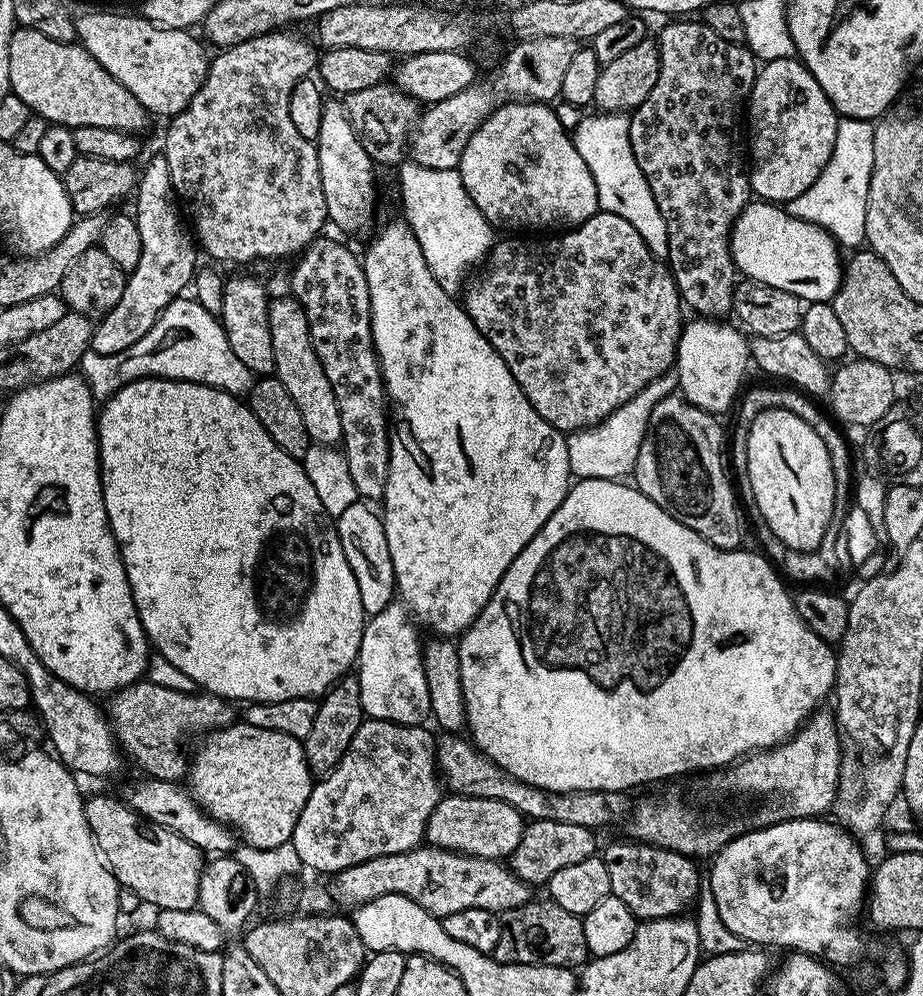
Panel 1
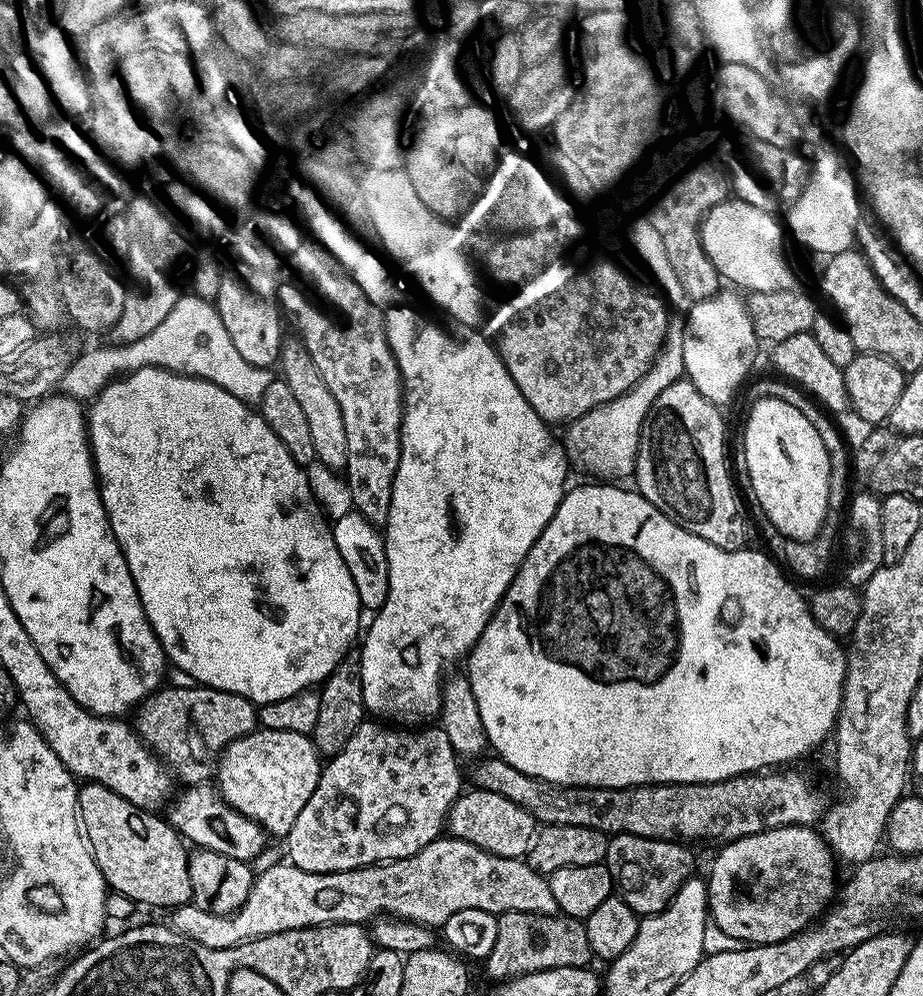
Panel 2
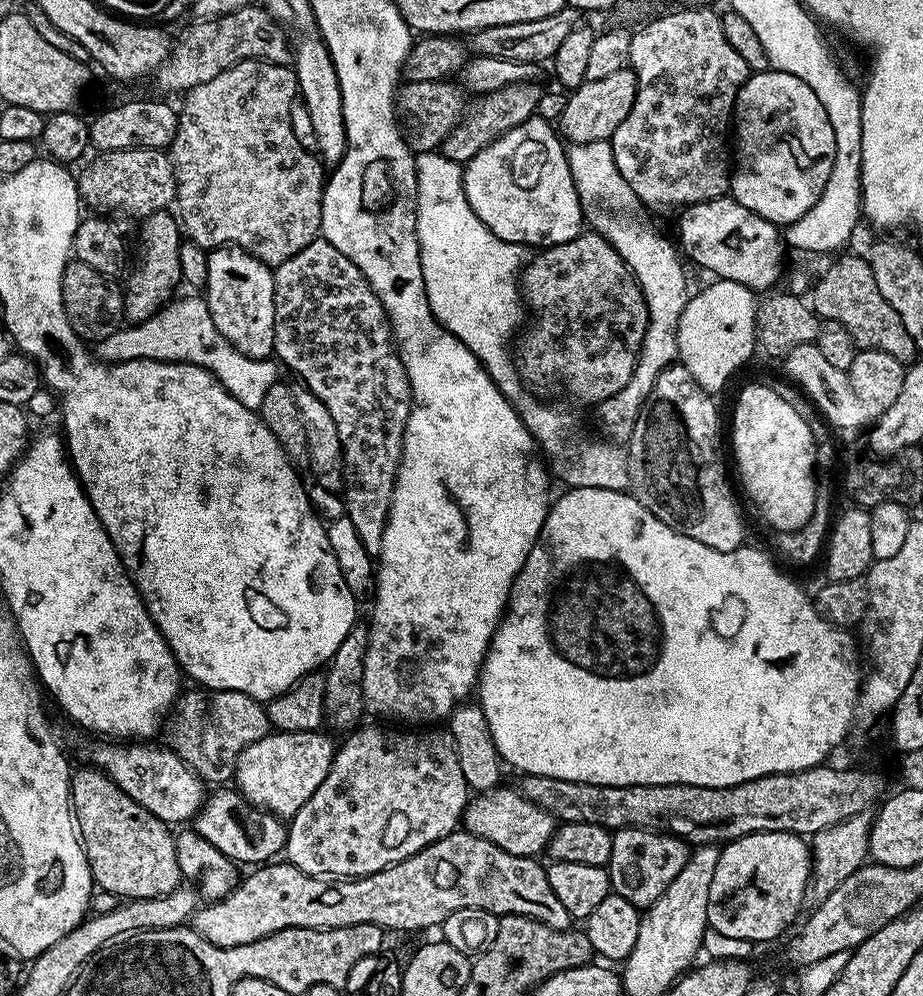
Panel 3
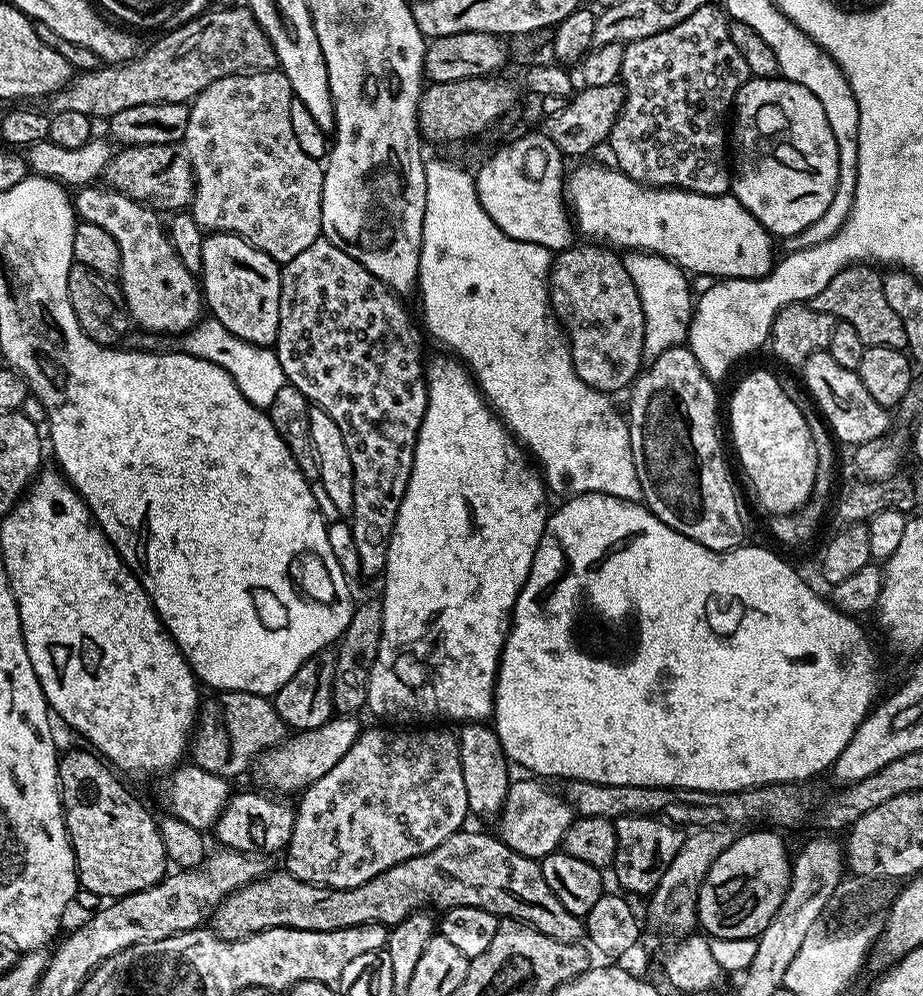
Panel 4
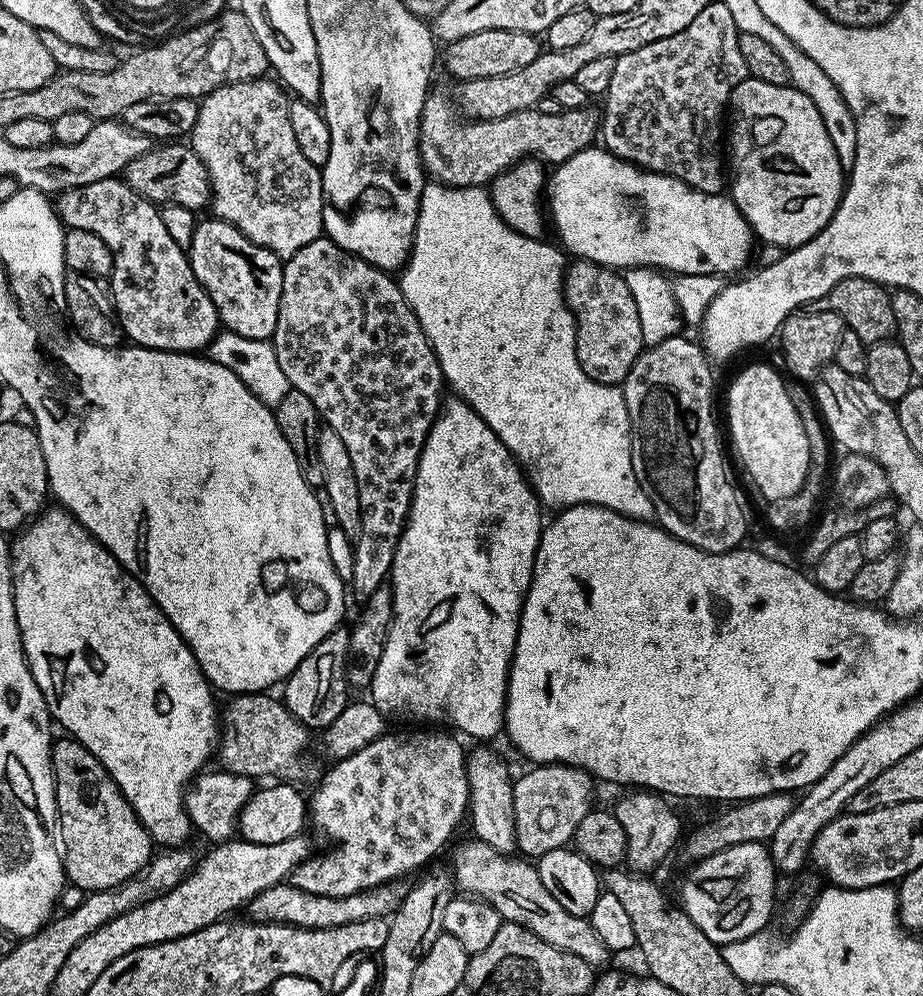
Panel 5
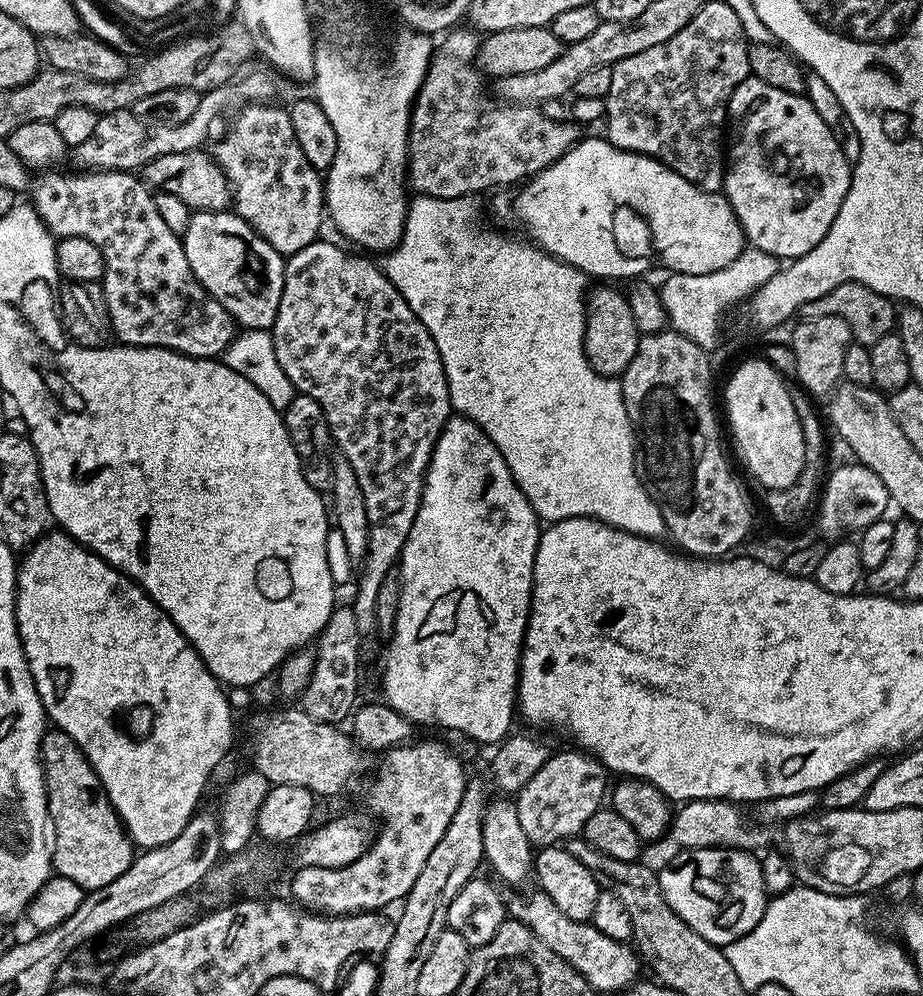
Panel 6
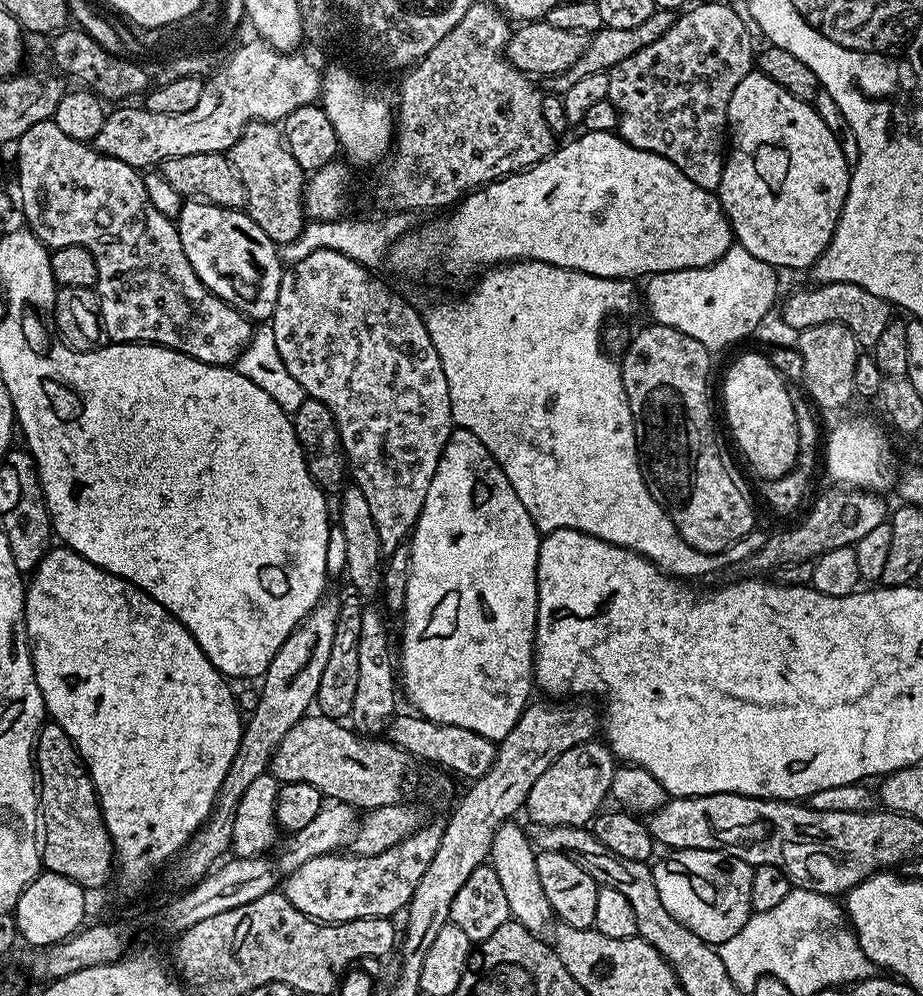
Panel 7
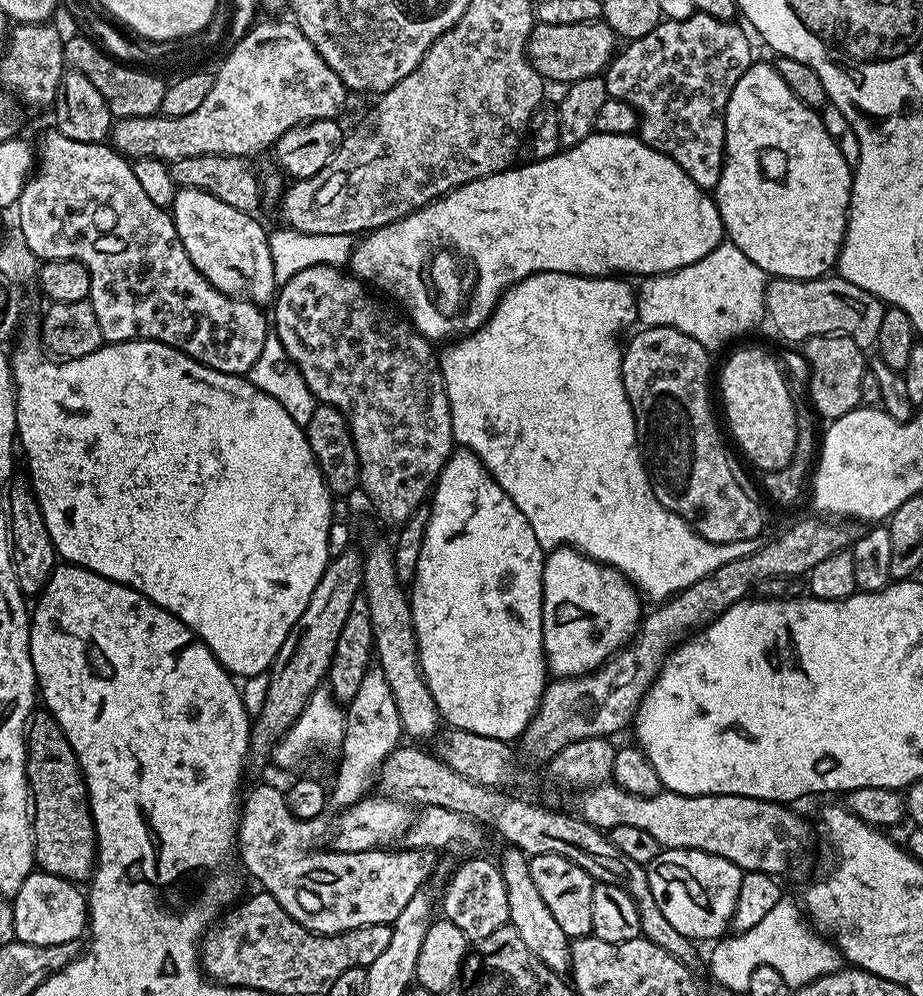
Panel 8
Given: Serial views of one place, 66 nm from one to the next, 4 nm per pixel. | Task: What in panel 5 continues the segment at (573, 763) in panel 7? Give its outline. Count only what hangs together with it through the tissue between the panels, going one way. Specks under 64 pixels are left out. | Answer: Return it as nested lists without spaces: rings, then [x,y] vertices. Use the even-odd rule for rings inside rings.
[[[537,764],[529,769],[529,772],[517,775],[512,785],[514,830],[517,849],[525,857],[538,858],[550,850],[565,847],[575,837],[578,822],[582,822],[593,807],[594,777],[569,764]]]

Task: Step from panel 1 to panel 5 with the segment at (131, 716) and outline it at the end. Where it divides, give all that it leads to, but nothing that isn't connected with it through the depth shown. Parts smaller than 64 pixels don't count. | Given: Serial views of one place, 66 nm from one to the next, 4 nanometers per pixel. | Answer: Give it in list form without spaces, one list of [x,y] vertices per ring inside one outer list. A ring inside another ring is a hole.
[[[246,692],[243,694],[236,694],[231,697],[232,700],[218,716],[218,760],[222,763],[223,771],[233,772],[234,774],[242,774],[243,776],[250,776],[253,778],[259,778],[259,776],[276,776],[277,781],[280,782],[301,782],[312,772],[312,760],[308,757],[308,736],[310,736],[310,730],[302,722],[298,722],[298,718],[294,718],[294,714],[290,714],[290,710],[284,705],[283,699],[272,697],[272,694],[265,694],[262,692]]]

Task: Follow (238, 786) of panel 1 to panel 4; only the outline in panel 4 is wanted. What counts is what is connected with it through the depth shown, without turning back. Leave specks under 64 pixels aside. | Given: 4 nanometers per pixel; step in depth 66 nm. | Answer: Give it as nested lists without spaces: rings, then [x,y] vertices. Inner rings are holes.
[[[336,714],[332,719],[328,720],[322,726],[318,726],[314,730],[306,730],[305,732],[296,732],[289,735],[284,743],[272,748],[268,752],[263,752],[258,761],[258,769],[260,768],[260,776],[269,784],[272,789],[280,794],[288,794],[284,792],[295,792],[300,794],[316,780],[322,778],[324,774],[334,769],[336,763],[340,762],[342,756],[350,750],[350,746],[354,746],[354,742],[359,738],[362,731],[362,724],[356,721],[357,717],[352,714]]]

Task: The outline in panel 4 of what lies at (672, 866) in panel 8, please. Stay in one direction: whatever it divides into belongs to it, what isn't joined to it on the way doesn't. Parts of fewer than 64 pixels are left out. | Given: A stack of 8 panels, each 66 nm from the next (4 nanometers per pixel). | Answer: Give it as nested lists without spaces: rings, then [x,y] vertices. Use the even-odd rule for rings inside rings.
[[[748,830],[745,834],[737,835],[736,841],[726,850],[722,850],[722,854],[718,854],[714,865],[715,875],[720,875],[720,880],[730,887],[736,888],[736,892],[708,892],[709,890],[701,890],[698,894],[698,917],[699,927],[709,937],[721,940],[722,938],[730,938],[731,940],[750,940],[759,937],[761,932],[766,930],[766,926],[770,926],[770,922],[774,918],[774,914],[778,914],[778,906],[782,906],[782,900],[786,898],[786,890],[788,883],[792,877],[792,860],[790,852],[788,856],[788,848],[784,845],[784,840],[780,836],[775,836],[772,832],[752,832],[756,830]]]

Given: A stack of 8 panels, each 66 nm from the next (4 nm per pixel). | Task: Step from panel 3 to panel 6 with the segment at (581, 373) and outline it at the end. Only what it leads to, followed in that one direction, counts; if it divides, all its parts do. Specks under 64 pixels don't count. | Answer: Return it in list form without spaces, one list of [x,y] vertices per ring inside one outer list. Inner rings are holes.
[[[600,286],[591,289],[586,300],[588,325],[584,331],[584,353],[588,356],[589,366],[596,371],[597,377],[616,378],[630,366],[630,358],[638,350],[641,333],[634,322],[634,311],[629,297],[620,293],[616,286]]]

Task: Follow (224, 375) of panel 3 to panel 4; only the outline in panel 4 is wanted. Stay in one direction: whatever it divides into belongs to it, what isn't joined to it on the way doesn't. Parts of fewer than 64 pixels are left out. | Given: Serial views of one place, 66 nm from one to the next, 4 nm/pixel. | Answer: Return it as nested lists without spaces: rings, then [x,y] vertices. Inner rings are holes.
[[[211,318],[201,319],[200,323],[183,333],[183,351],[188,352],[194,358],[202,358],[206,362],[214,362],[214,366],[222,366],[230,378],[234,378],[234,386],[242,390],[242,398],[250,402],[256,408],[267,410],[278,395],[278,390],[286,383],[282,362],[278,362],[275,351],[271,347],[262,344],[251,344],[226,330],[222,322]]]

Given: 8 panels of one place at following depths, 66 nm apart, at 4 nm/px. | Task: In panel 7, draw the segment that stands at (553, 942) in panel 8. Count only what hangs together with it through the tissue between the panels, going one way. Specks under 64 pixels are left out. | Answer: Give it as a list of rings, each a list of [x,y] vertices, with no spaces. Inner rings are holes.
[[[516,822],[500,824],[494,834],[490,867],[494,874],[498,874],[498,883],[506,893],[506,902],[511,919],[517,920],[526,930],[537,934],[543,933],[543,928],[554,920],[554,913],[550,902],[546,898],[546,890],[542,890],[542,882],[538,879],[538,866],[536,865],[537,849],[534,847],[529,833],[523,832]]]

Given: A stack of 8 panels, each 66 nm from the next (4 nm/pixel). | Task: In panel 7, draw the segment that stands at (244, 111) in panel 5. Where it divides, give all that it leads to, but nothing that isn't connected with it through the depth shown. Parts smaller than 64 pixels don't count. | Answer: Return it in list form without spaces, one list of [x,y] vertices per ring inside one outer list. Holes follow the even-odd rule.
[[[272,122],[248,124],[238,142],[234,142],[234,146],[226,155],[238,178],[242,178],[242,186],[248,199],[248,217],[258,226],[262,226],[262,230],[277,246],[294,242],[306,225],[306,174],[302,166],[294,162],[294,154],[290,154],[283,131]]]

